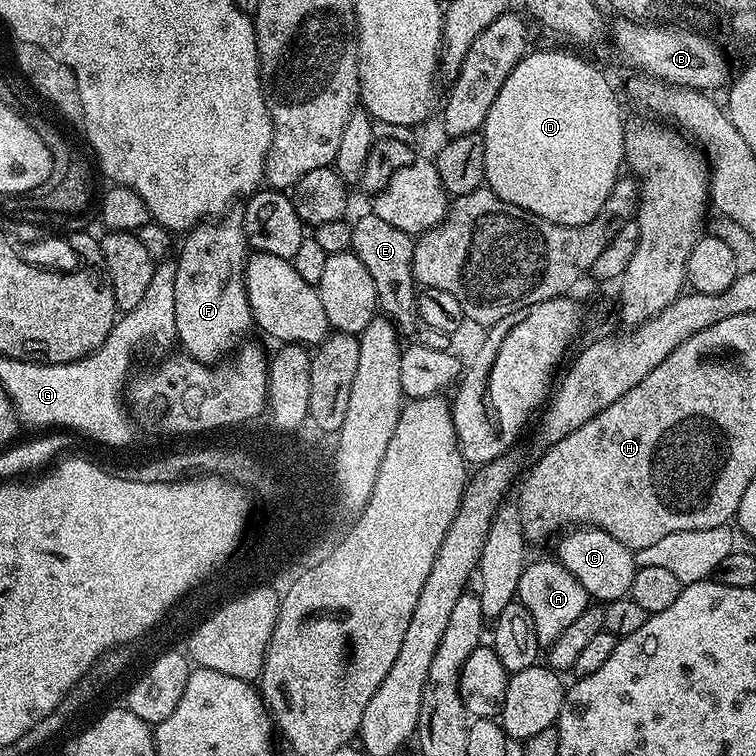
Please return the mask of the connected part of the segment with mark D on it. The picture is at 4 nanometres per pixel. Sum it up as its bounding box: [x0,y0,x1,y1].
[482,51,626,226]

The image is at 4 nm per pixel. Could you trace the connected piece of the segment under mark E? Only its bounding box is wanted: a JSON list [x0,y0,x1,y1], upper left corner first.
[350,214,418,330]

